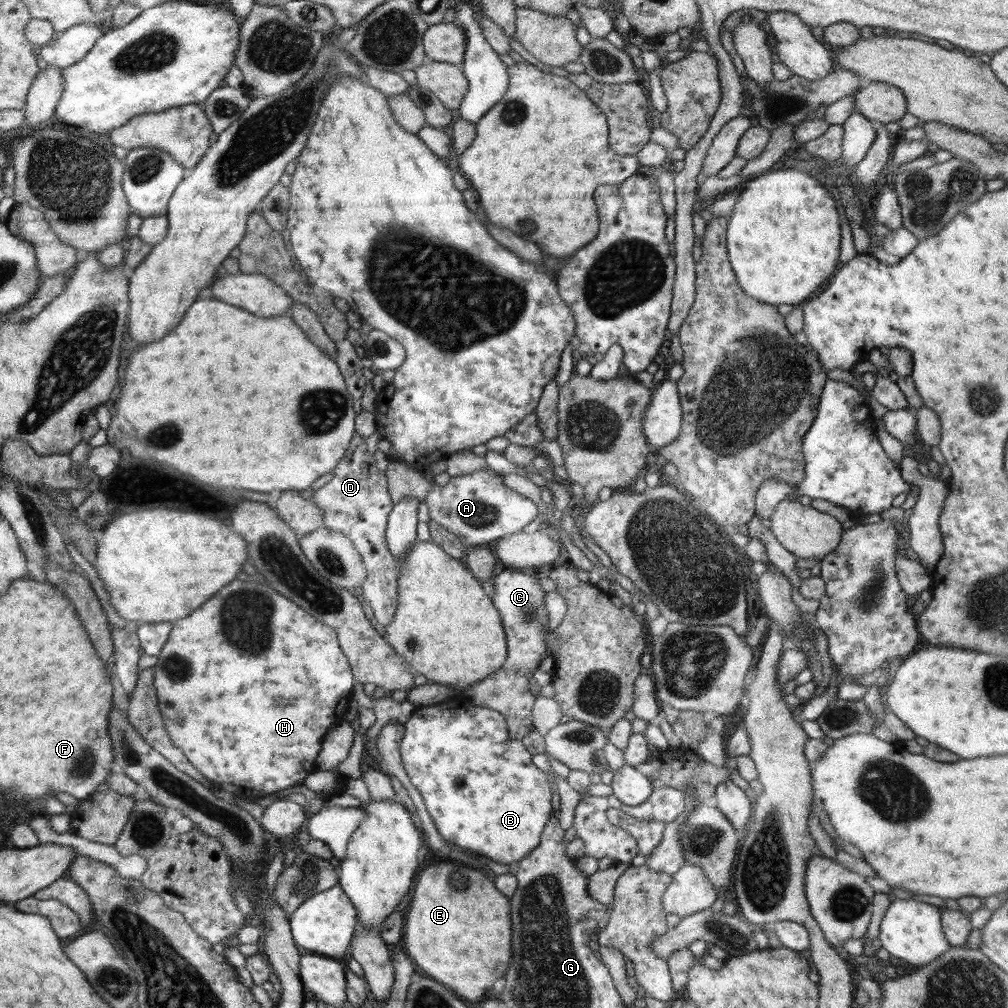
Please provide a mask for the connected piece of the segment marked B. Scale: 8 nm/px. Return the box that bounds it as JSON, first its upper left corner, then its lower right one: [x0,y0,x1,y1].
[399,696,554,865]

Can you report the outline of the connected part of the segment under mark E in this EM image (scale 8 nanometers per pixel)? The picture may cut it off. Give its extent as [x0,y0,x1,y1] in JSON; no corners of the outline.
[402,862,510,1001]

